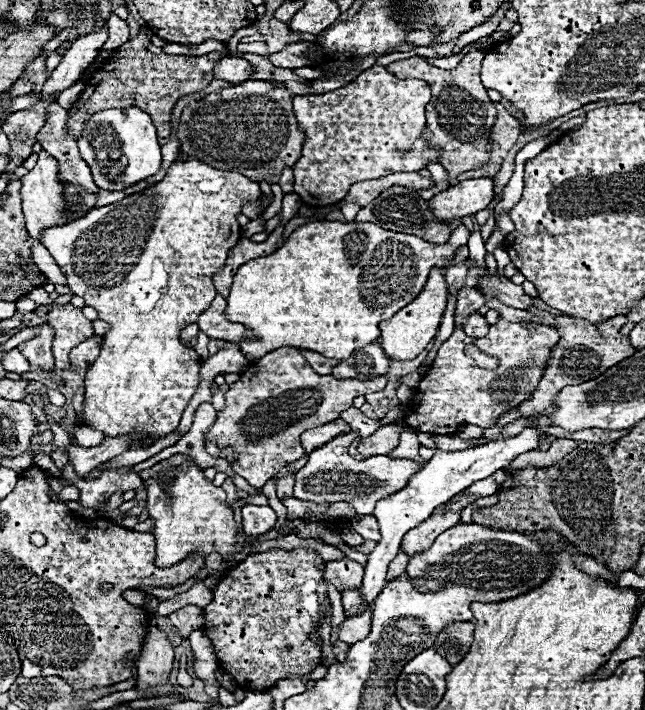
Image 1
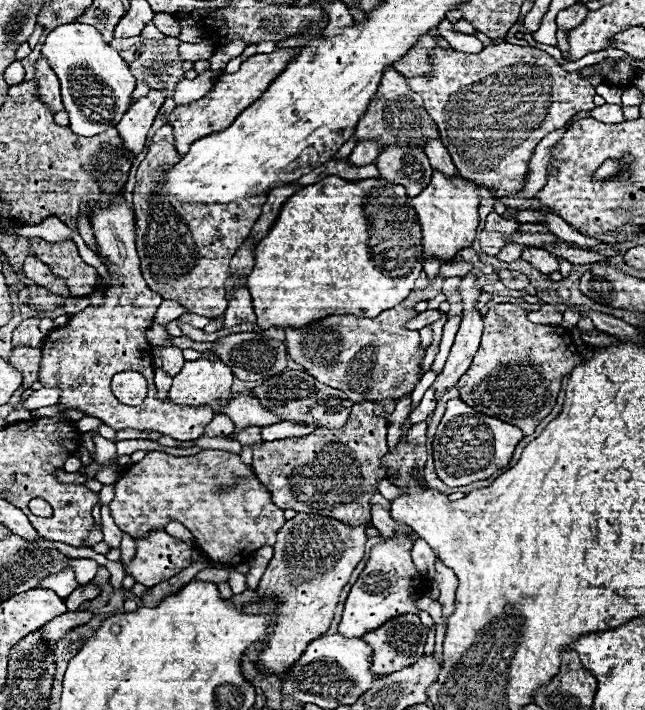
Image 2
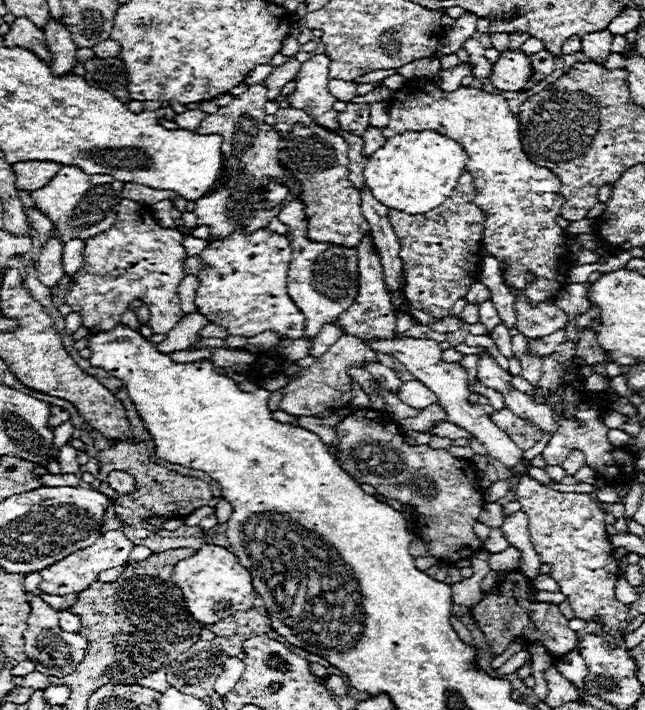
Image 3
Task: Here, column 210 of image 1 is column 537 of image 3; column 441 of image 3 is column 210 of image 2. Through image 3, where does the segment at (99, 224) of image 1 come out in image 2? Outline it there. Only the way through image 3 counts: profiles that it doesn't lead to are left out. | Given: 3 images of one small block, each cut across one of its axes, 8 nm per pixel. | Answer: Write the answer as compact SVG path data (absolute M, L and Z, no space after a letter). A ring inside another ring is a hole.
M278 48L272 54L254 54L252 58L242 62L238 72L222 74L218 78L218 82L214 84L214 88L204 98L192 102L192 104L174 108L168 122L174 128L176 150L180 154L184 154L190 148L190 144L196 142L196 138L202 138L212 132L220 132L220 130L228 128L236 120L236 114L240 114L240 110L248 108L252 102L256 102L256 98L260 98L260 94L264 94L264 90L272 84L272 78L276 78L276 74L280 74L280 70L284 70L284 66L288 62L292 62L292 58L298 52L300 52L300 48Z

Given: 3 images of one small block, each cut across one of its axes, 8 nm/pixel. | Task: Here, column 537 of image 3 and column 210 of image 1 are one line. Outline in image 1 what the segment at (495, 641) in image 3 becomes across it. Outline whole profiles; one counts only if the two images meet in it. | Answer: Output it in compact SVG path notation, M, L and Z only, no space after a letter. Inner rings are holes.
M274 548L248 556L222 576L214 588L212 602L204 608L204 634L212 640L220 668L234 676L238 686L250 690L272 688L278 680L284 680L290 674L300 678L308 676L320 664L320 646L312 644L308 638L310 632L324 622L324 616L331 608L326 586L322 584L320 564L324 564L324 560L306 548Z

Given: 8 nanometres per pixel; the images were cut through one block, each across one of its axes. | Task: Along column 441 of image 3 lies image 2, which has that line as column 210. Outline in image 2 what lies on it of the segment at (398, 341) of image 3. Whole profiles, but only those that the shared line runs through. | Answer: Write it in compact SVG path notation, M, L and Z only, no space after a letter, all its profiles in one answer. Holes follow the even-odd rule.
M206 350L206 356L198 360L186 360L182 370L174 376L172 402L186 406L208 404L220 414L216 400L232 398L232 380L232 370L212 350Z

